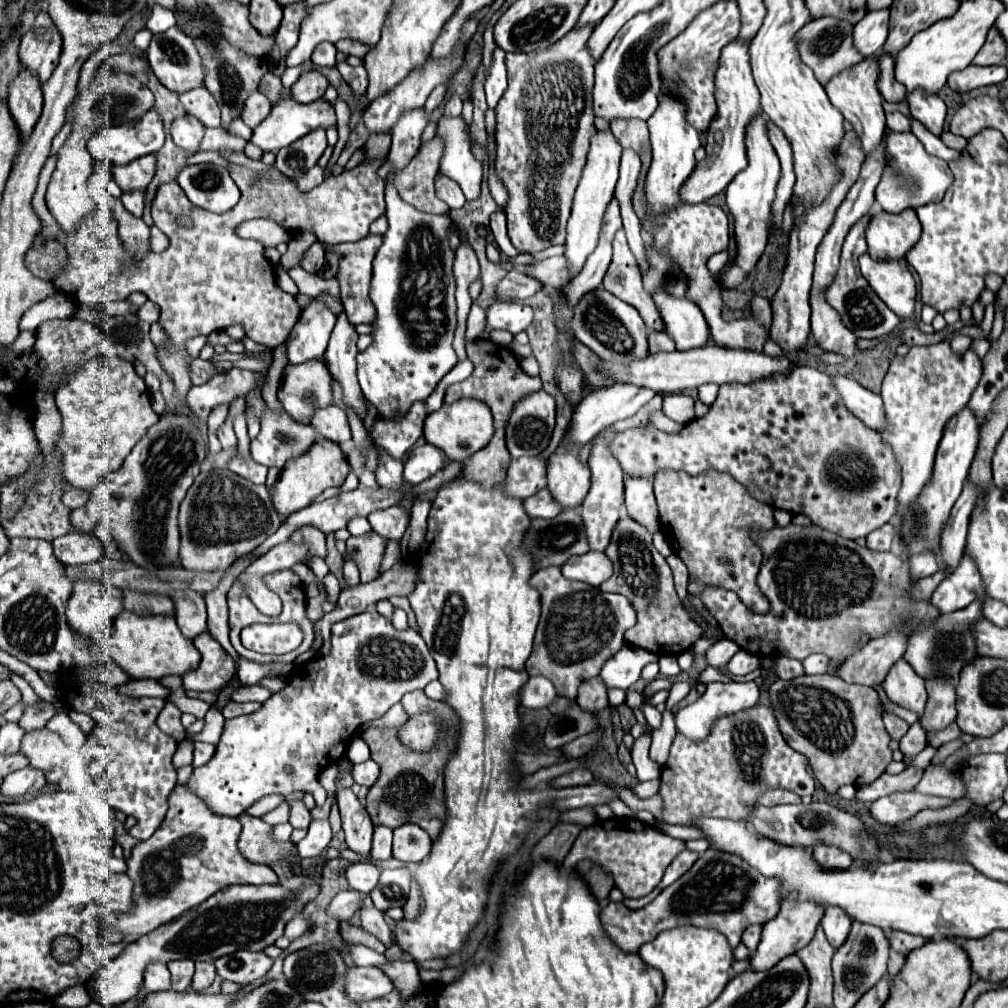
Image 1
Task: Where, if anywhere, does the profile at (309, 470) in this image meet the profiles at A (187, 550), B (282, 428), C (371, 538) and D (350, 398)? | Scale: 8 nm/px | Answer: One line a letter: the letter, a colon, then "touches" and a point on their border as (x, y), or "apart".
A: touches (273, 505)
B: touches (302, 453)
C: apart
D: apart

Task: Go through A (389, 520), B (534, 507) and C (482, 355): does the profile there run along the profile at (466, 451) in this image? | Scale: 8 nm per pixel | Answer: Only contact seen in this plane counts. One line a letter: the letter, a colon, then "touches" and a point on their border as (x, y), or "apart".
A: apart
B: apart
C: touches (479, 401)

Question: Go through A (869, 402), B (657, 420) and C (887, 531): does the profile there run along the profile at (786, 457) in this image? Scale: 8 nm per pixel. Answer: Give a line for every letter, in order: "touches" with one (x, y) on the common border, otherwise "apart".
A: touches (849, 409)
B: touches (665, 431)
C: touches (878, 528)

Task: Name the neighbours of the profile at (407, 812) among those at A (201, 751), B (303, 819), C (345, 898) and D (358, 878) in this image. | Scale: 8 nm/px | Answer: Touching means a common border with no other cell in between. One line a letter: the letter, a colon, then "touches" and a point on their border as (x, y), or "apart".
A: apart
B: apart
C: apart
D: apart

